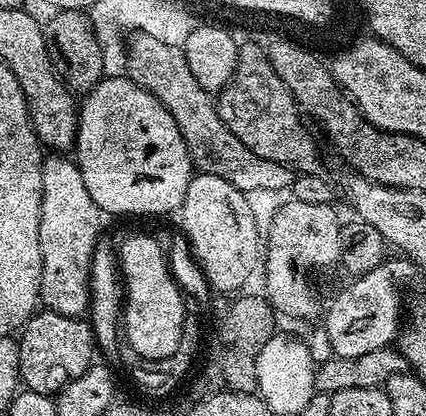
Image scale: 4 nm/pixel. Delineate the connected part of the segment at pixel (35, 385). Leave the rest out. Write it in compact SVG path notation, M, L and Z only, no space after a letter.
M41 308L20 331L17 351L24 389L55 396L68 382L83 376L83 372L94 365L93 330L84 317L65 318L54 310Z

